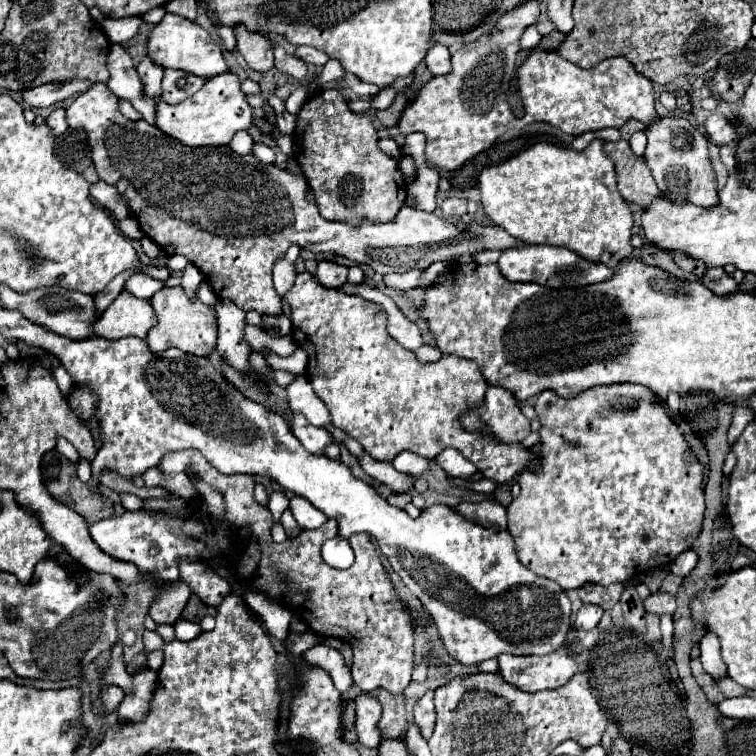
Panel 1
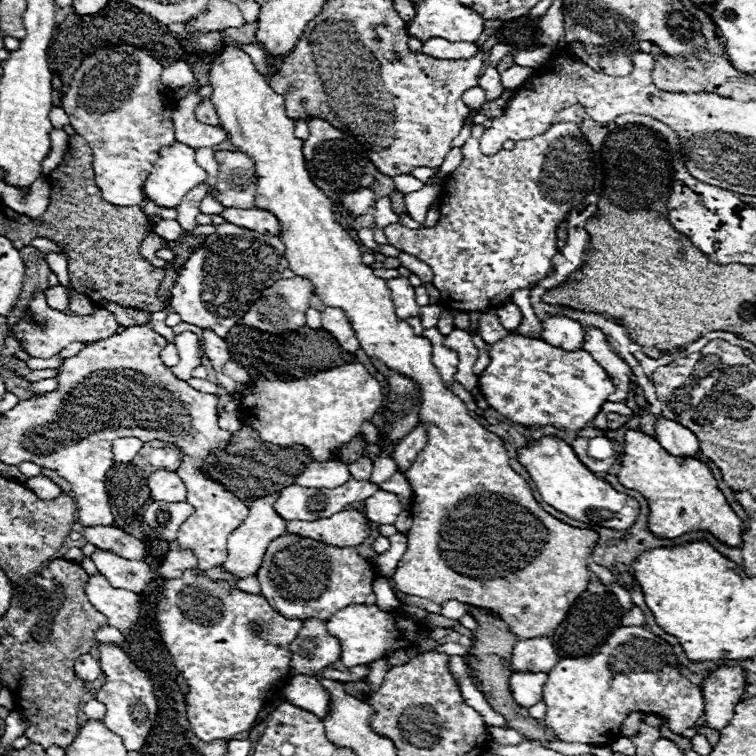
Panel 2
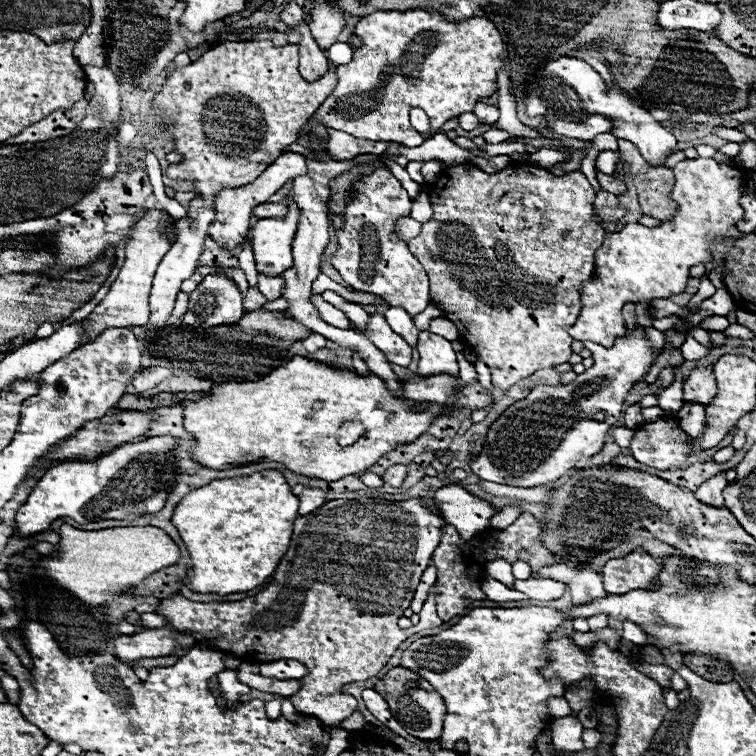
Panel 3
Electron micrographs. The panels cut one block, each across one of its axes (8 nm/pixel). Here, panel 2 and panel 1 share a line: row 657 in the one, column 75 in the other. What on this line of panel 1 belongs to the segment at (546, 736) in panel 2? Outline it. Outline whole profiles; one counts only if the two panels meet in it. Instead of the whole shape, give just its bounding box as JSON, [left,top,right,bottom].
[42,450,114,524]

